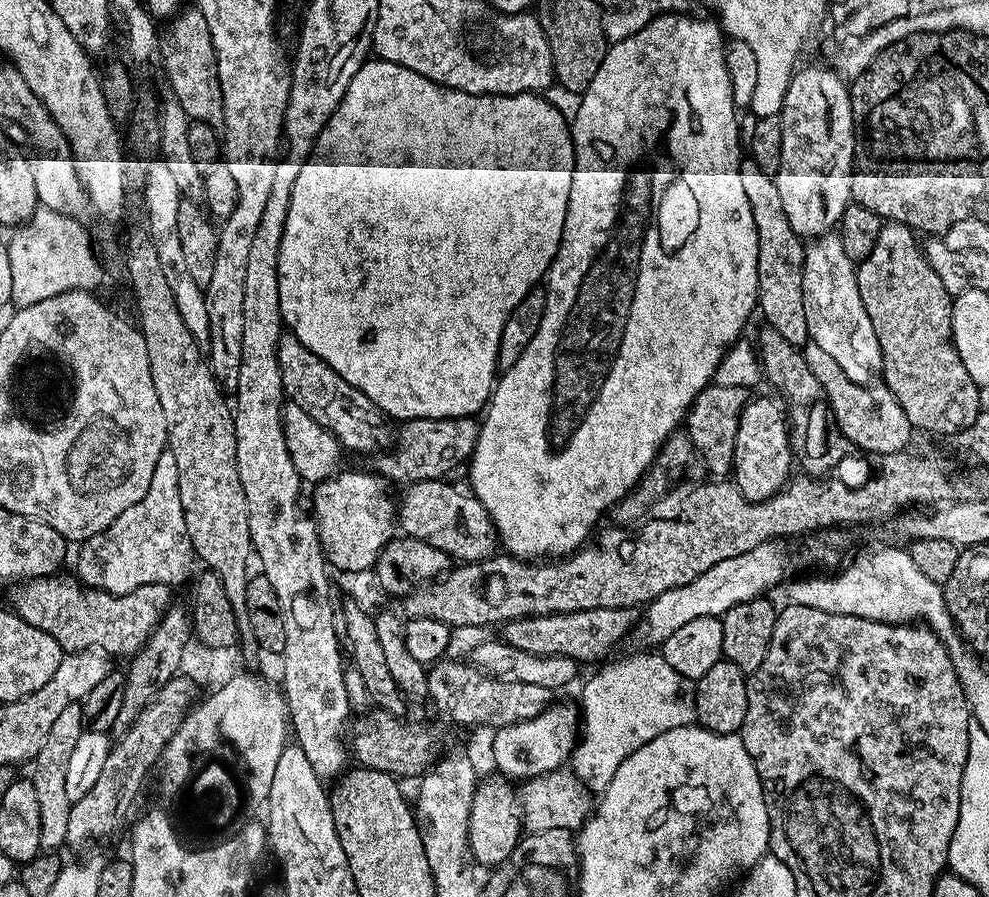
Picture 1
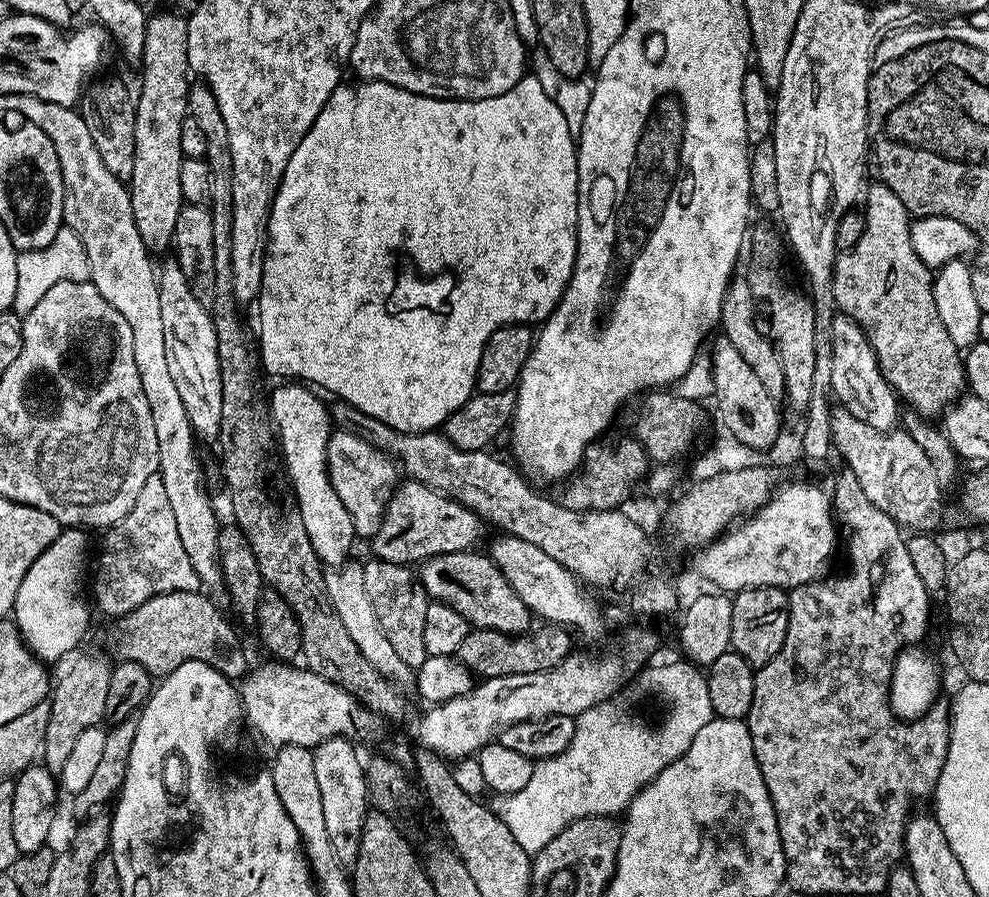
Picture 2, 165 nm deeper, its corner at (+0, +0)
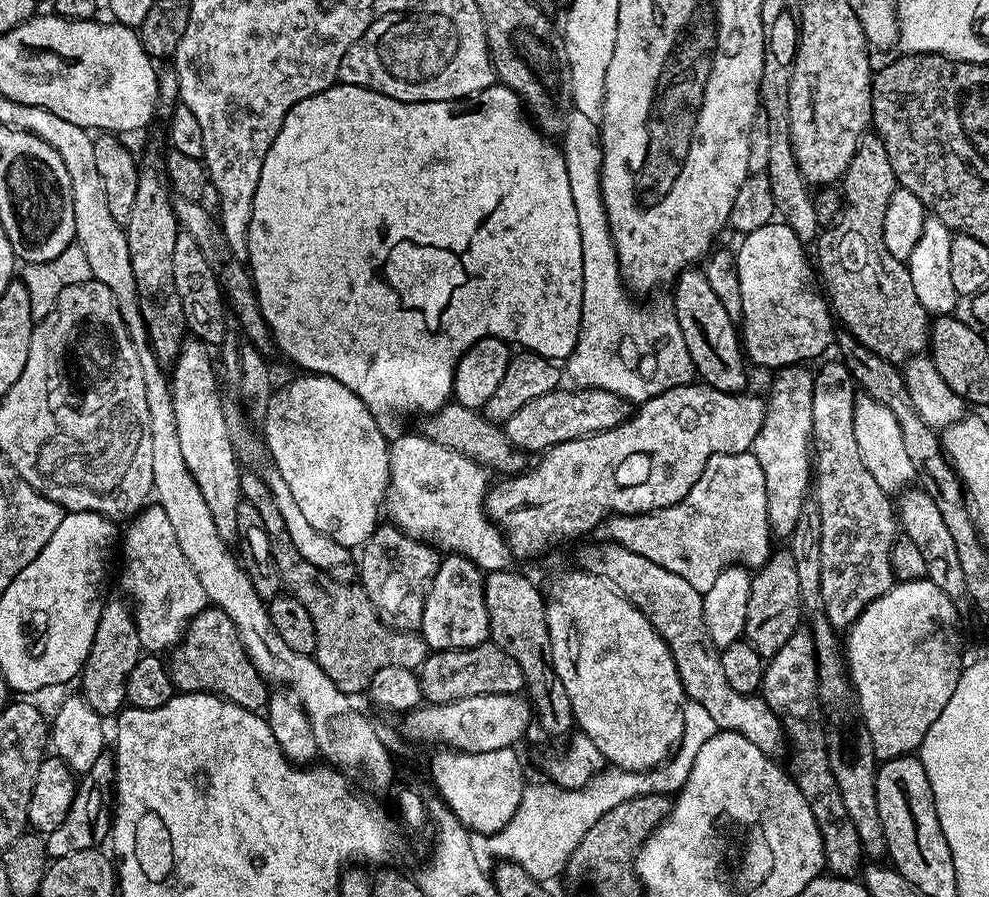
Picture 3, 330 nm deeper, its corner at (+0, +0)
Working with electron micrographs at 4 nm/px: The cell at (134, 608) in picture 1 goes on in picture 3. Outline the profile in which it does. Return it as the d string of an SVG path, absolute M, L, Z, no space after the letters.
M209 606L200 611L188 623L184 637L171 649L166 663L172 687L177 693L206 692L222 696L251 712L260 712L267 705L269 685L250 662L234 622L230 622L221 608Z

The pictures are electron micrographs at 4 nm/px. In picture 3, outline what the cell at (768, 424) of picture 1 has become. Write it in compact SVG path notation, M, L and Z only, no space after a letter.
M692 266L675 277L676 289L670 299L682 328L686 349L693 359L695 375L714 390L743 393L748 384L748 368L737 321L726 314L726 306L718 302L710 282L699 267Z

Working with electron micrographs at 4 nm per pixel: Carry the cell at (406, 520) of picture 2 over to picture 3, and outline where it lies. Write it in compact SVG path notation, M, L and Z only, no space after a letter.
M691 382L686 385L674 386L658 397L650 398L641 403L633 411L627 420L623 420L618 426L614 426L605 432L594 432L592 436L583 436L577 440L567 440L561 444L555 444L547 452L539 457L536 466L527 472L521 471L519 474L501 479L501 484L496 483L491 487L488 495L484 497L484 510L488 513L488 519L504 533L504 539L508 541L508 550L513 557L516 556L540 556L551 544L560 544L563 540L572 540L575 536L584 536L587 532L592 532L596 527L603 525L605 521L613 516L642 515L647 512L660 511L664 507L674 506L686 498L690 493L690 488L694 486L698 478L701 477L706 464L718 454L738 454L751 449L754 438L758 438L758 430L762 430L764 421L765 401L756 396L748 396L739 392L723 392L714 390L703 382Z

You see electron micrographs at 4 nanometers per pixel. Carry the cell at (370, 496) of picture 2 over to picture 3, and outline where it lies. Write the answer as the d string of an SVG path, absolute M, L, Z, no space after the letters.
M401 434L391 441L389 454L389 484L382 505L393 525L415 540L431 542L448 554L467 556L485 573L502 572L509 567L510 553L504 533L488 519L484 510L484 497L490 491L490 473L481 464L442 446L423 434Z

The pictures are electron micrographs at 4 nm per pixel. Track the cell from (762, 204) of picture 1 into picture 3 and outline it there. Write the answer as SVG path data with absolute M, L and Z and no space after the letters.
M793 366L779 369L772 380L772 389L766 395L762 430L754 438L751 454L766 474L766 514L773 537L788 538L794 530L802 504L810 494L810 445L814 422L813 373L807 367Z

